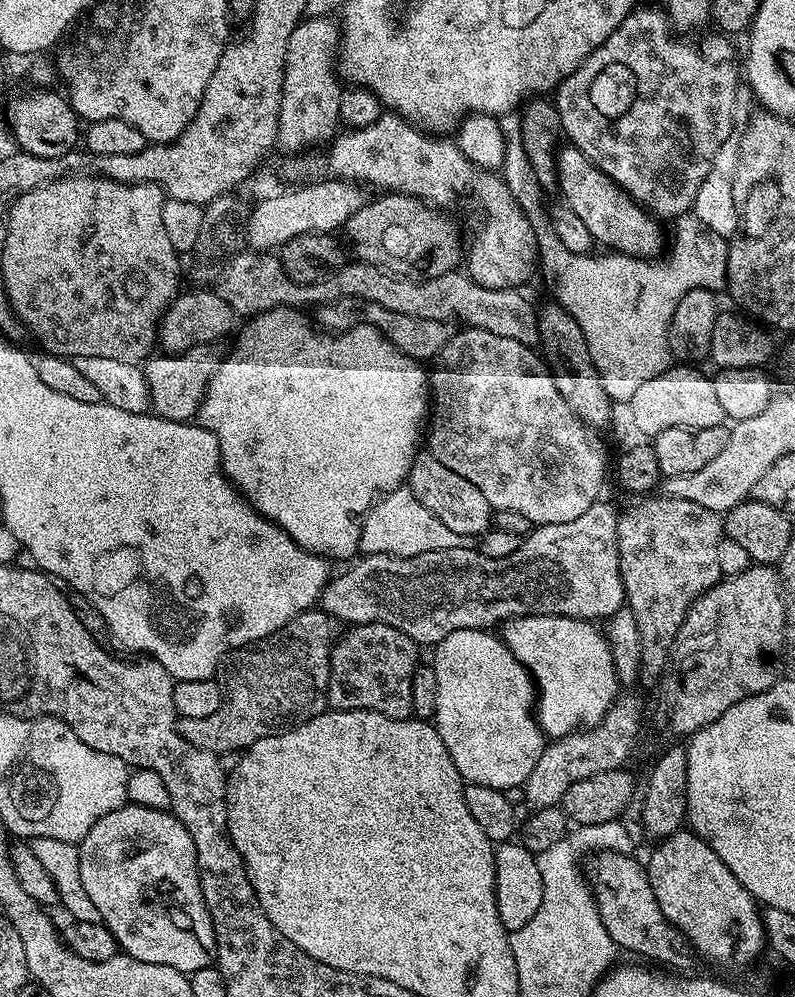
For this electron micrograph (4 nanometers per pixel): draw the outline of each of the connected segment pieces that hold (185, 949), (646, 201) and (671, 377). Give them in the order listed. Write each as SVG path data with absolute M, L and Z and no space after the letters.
M129 802L106 814L106 818L98 818L78 847L82 886L86 886L90 902L98 906L101 921L114 934L117 949L123 955L138 962L174 966L174 970L185 974L213 967L216 935L202 894L194 838L171 811L150 810Z
M637 7L625 18L622 26L618 26L618 30L614 30L614 34L610 34L610 38L606 38L606 42L602 42L598 50L591 52L578 66L578 70L574 70L574 74L567 76L554 92L554 103L560 115L560 127L563 135L565 137L568 135L572 139L569 140L571 147L582 150L582 154L586 154L586 158L590 158L594 166L601 168L637 204L660 218L682 216L693 207L695 196L698 194L698 186L706 182L706 174L710 174L714 158L718 150L722 150L722 142L726 142L726 138L730 138L730 134L734 131L734 106L736 105L736 91L742 82L742 68L741 65L740 68L736 65L736 48L728 41L731 39L724 34L715 35L701 35L699 37L701 40L695 44L692 41L695 39L685 38L674 31L663 11L655 12L652 8Z
M670 366L634 390L630 401L632 420L638 431L648 435L645 437L654 438L662 430L671 428L705 428L725 423L726 417L714 390L713 377L703 376L696 368L699 367Z

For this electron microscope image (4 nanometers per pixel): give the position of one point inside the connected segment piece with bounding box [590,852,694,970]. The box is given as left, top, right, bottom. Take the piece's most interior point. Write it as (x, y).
(625, 899)

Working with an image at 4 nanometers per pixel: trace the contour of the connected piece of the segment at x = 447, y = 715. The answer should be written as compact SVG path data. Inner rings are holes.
M482 628L454 630L454 634L446 634L446 638L442 638L442 642L435 645L433 652L436 653L430 657L430 663L434 670L434 678L438 678L438 702L436 703L434 713L434 723L438 734L442 738L442 742L446 746L446 750L450 754L450 758L454 758L454 766L458 766L458 774L465 782L477 784L478 786L490 786L491 788L499 788L501 790L513 790L512 788L519 789L526 782L526 778L530 778L530 770L534 770L534 765L538 762L538 758L542 758L542 750L546 743L546 737L533 712L534 681L532 675L525 670L522 662L507 648L503 639L499 635L492 635L496 634Z

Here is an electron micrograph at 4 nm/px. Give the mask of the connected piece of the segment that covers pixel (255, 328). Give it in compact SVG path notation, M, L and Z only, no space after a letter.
M296 307L270 308L251 317L240 333L237 331L236 345L221 360L210 386L200 403L198 423L210 430L218 438L220 467L241 496L261 512L267 520L272 520L279 528L284 528L298 546L316 556L329 561L348 562L360 552L360 528L364 525L364 516L371 510L381 494L401 487L407 481L411 464L418 453L416 443L421 443L426 428L426 413L430 408L430 376L425 365L410 359L391 344L372 324L356 324L346 332L331 333L321 330L303 311Z

